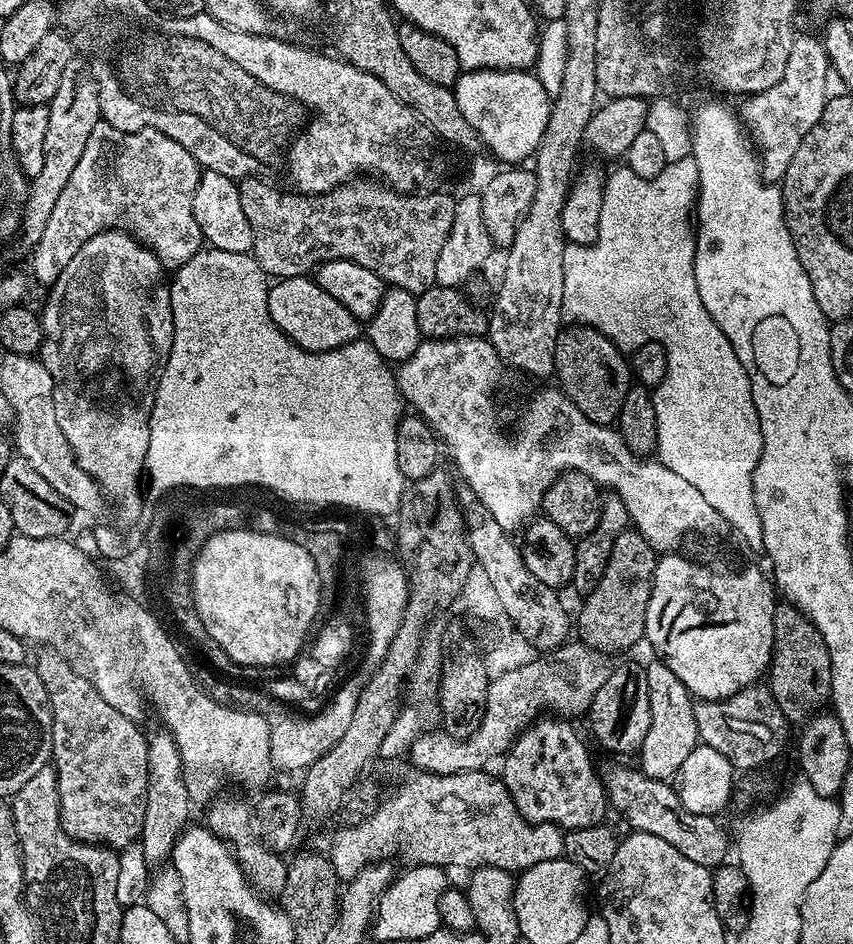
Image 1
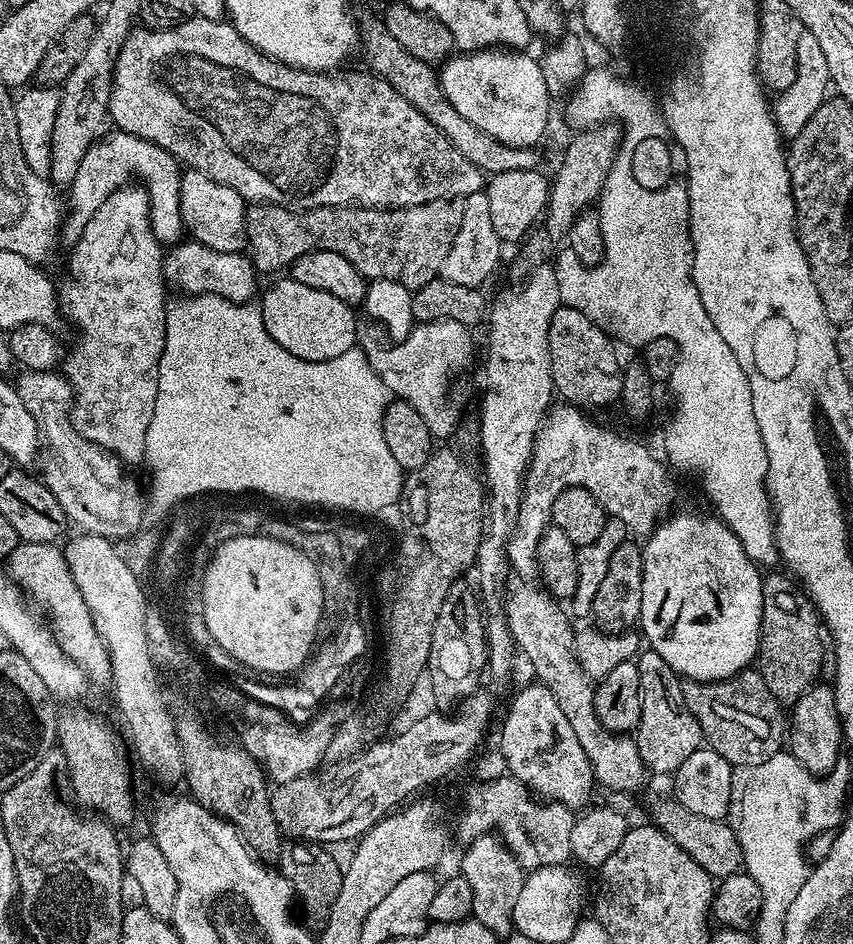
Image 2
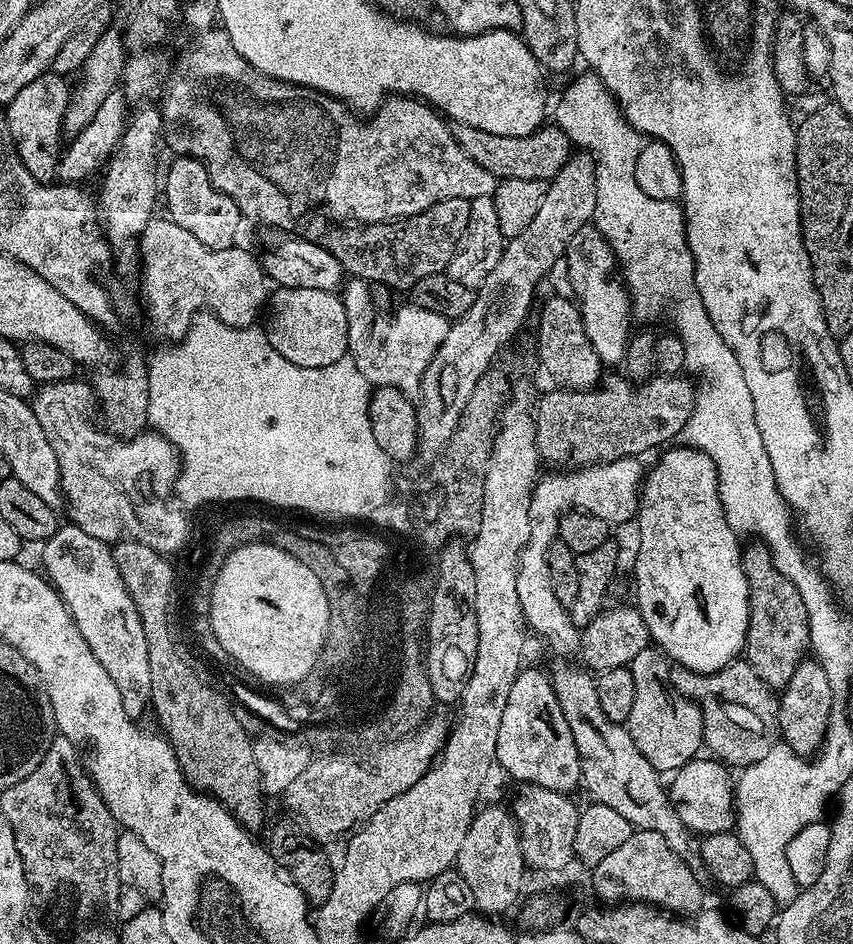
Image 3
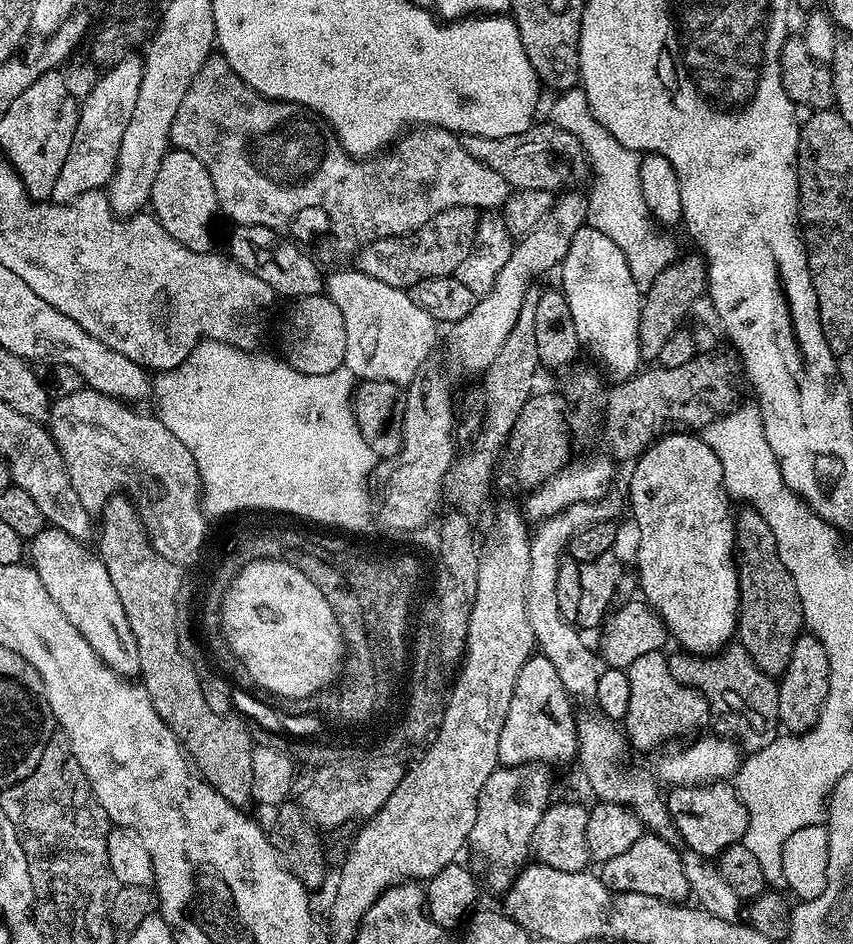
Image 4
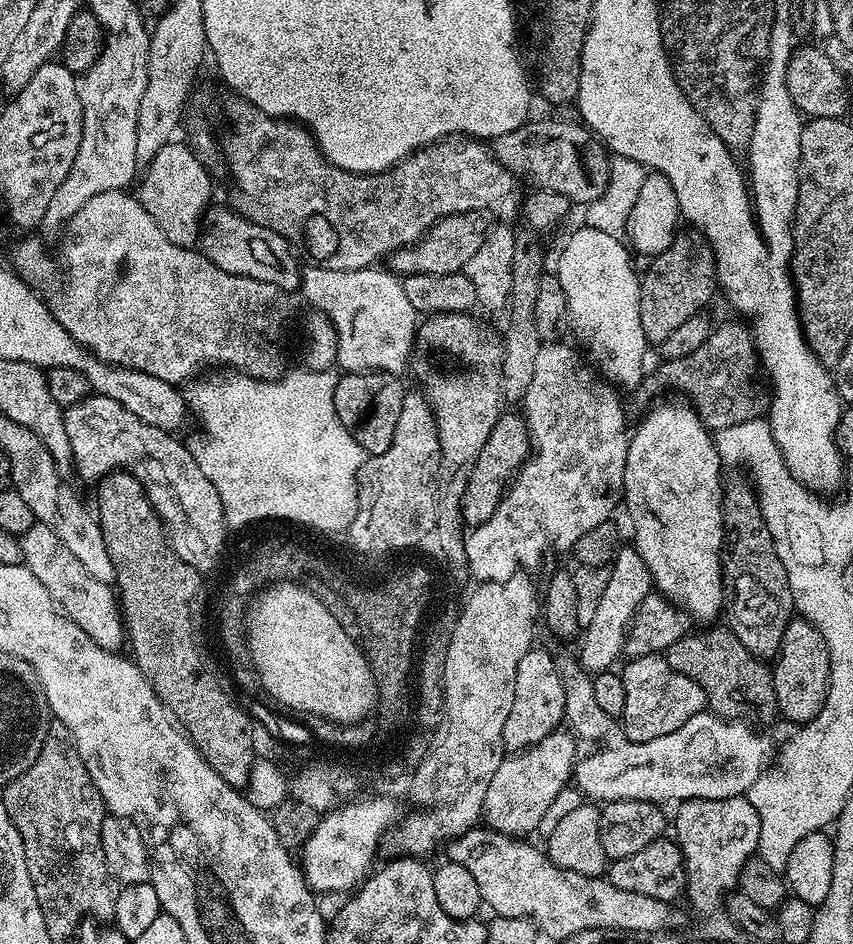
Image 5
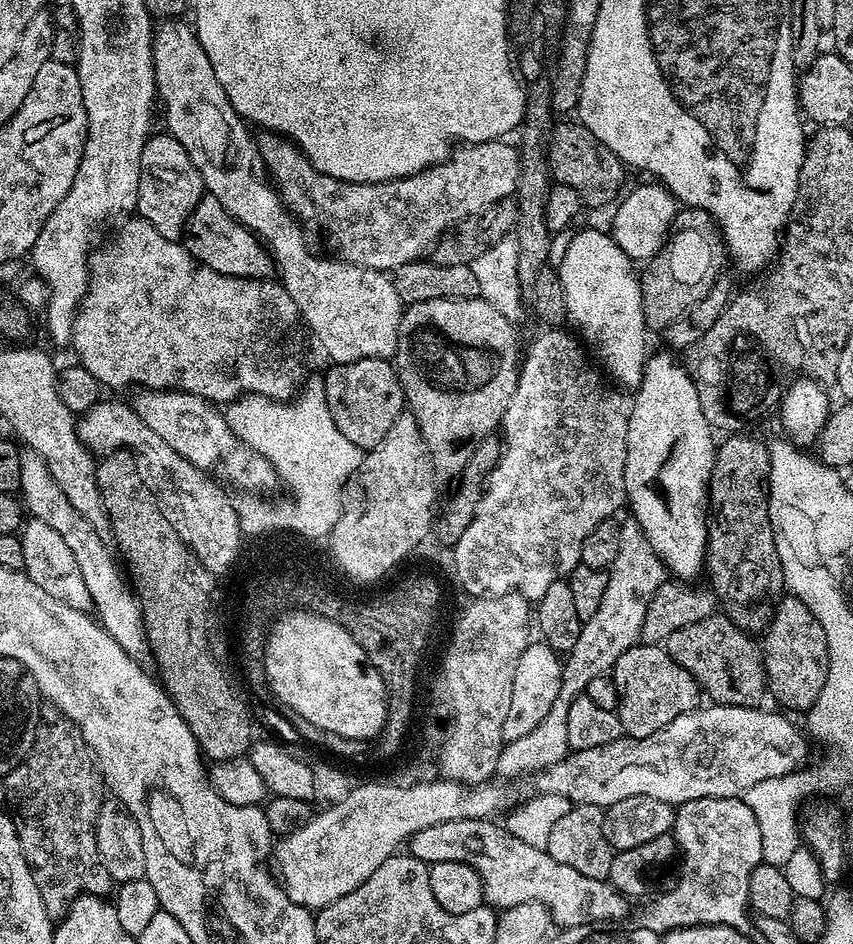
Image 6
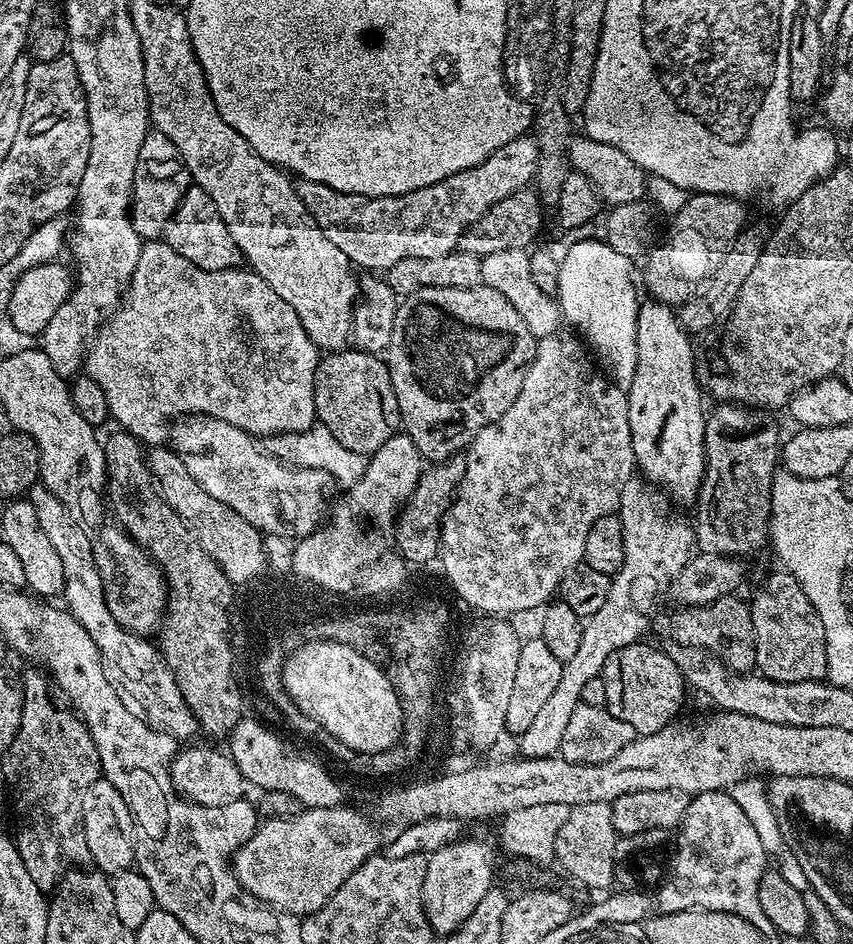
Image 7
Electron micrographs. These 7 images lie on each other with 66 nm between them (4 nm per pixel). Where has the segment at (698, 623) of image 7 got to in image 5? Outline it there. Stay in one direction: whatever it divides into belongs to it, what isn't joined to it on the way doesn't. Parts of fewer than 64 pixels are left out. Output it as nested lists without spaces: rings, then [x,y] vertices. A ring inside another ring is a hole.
[[[716,626],[705,627],[708,628],[705,632],[689,631],[687,636],[669,646],[666,659],[670,662],[670,666],[674,666],[674,670],[686,674],[686,678],[702,686],[708,699],[708,708],[717,716],[729,720],[743,718],[748,722],[775,717],[776,695],[771,667],[761,657],[750,654],[750,650],[746,650],[746,646],[738,642],[731,628],[712,627]]]

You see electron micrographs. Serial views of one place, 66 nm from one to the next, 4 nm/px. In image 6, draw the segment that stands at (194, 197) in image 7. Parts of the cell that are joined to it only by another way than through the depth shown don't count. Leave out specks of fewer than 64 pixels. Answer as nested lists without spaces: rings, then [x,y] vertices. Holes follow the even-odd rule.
[[[201,196],[198,206],[194,206],[187,224],[184,225],[182,243],[197,262],[218,274],[247,280],[263,280],[273,275],[272,256],[269,255],[260,237],[237,223],[218,202],[218,198],[213,196]]]

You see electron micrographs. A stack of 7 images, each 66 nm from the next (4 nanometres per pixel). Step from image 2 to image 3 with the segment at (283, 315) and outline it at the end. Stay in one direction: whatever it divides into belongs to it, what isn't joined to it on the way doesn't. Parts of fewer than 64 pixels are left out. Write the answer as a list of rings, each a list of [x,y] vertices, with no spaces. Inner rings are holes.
[[[277,287],[269,297],[268,324],[264,333],[274,350],[282,354],[288,362],[303,369],[322,369],[345,359],[349,344],[349,319],[343,299],[337,294],[322,290],[299,289],[297,287]]]

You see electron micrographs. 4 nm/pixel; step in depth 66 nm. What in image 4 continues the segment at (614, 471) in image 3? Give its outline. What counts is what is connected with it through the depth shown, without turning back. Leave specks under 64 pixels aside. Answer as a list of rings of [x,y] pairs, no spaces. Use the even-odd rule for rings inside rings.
[[[585,502],[572,504],[563,508],[556,516],[550,516],[535,529],[528,545],[530,554],[530,570],[528,571],[528,589],[526,590],[526,614],[530,618],[530,630],[534,630],[536,647],[539,655],[550,658],[554,670],[558,670],[558,678],[562,678],[562,686],[568,691],[573,701],[595,701],[598,694],[598,678],[602,671],[602,661],[595,651],[584,648],[580,641],[581,633],[569,621],[562,618],[558,610],[558,570],[560,561],[565,555],[568,539],[578,530],[596,524],[600,520],[612,520],[616,508],[609,502]]]

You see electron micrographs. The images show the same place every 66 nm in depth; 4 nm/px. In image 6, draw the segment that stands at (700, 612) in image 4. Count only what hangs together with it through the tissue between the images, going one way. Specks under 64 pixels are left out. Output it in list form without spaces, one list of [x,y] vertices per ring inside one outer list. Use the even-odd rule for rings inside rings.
[[[653,351],[644,361],[644,377],[631,397],[632,413],[626,430],[626,470],[624,495],[627,507],[632,507],[631,519],[638,522],[646,542],[664,563],[665,569],[681,582],[692,582],[706,568],[708,554],[708,483],[716,461],[717,441],[712,441],[714,429],[706,422],[698,402],[698,390],[688,376],[683,363],[671,351]]]

